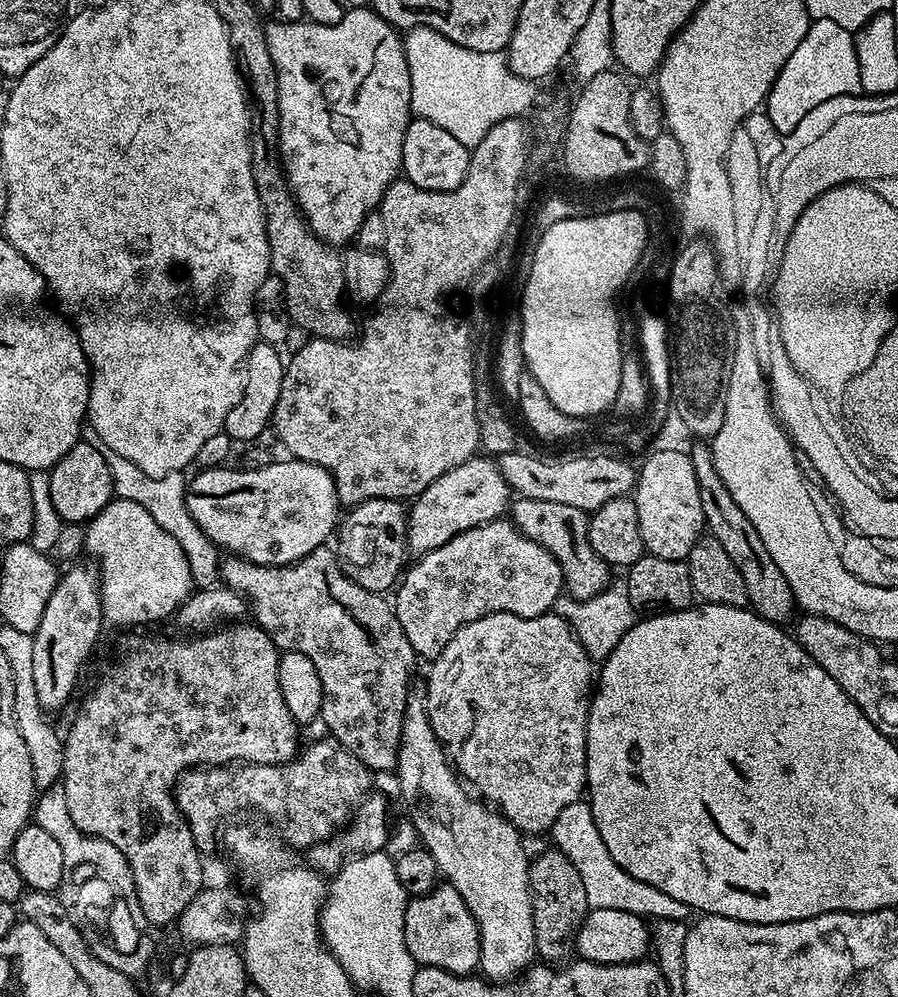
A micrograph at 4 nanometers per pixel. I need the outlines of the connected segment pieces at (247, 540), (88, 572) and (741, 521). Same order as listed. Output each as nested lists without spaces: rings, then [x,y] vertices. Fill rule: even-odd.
[[[283,458],[284,460],[273,460],[271,463],[264,467],[260,467],[258,470],[246,471],[239,467],[233,466],[221,466],[218,468],[201,469],[193,480],[189,481],[186,488],[187,494],[187,509],[190,510],[191,517],[194,518],[196,524],[208,537],[211,538],[212,543],[219,549],[225,550],[231,555],[237,556],[239,559],[250,561],[252,564],[258,565],[270,565],[272,567],[280,567],[286,564],[292,564],[294,561],[301,560],[308,553],[312,553],[314,549],[323,547],[329,538],[333,535],[333,532],[338,526],[340,517],[340,511],[342,505],[337,494],[337,486],[333,480],[333,476],[325,470],[322,466],[317,466],[312,462],[306,462],[305,460],[294,460],[291,458]]]
[[[84,564],[74,565],[68,573],[65,571],[61,575],[33,635],[35,693],[45,710],[60,708],[71,698],[80,680],[80,671],[100,640],[100,627],[105,624],[97,569]]]
[[[696,442],[696,445],[690,448],[690,455],[694,466],[694,478],[698,478],[698,494],[702,494],[702,514],[707,531],[722,545],[722,550],[730,554],[730,562],[738,566],[738,574],[742,574],[742,579],[746,582],[746,594],[751,611],[757,612],[771,624],[787,625],[787,620],[791,621],[798,612],[794,590],[790,590],[790,582],[786,582],[786,578],[782,578],[782,570],[774,566],[774,558],[770,558],[766,546],[762,546],[762,538],[758,538],[754,522],[746,518],[744,511],[738,507],[738,502],[734,502],[730,490],[726,490],[726,482],[722,482],[714,466],[711,447],[707,443]]]

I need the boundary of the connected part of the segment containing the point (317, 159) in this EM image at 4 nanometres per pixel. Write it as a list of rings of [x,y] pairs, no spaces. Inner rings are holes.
[[[367,6],[349,7],[342,22],[337,24],[313,24],[311,22],[285,22],[279,18],[265,23],[266,46],[270,46],[270,58],[274,58],[274,70],[278,78],[278,114],[280,115],[280,163],[284,166],[284,176],[296,197],[296,204],[310,230],[319,240],[327,244],[341,246],[349,240],[355,241],[359,226],[368,212],[377,211],[385,190],[391,186],[402,172],[402,142],[408,129],[408,121],[413,115],[410,102],[410,66],[406,66],[406,54],[401,33],[386,23],[378,13]]]

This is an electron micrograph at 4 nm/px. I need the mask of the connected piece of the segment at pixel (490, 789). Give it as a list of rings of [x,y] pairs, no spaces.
[[[495,612],[462,626],[431,664],[426,691],[428,717],[453,768],[521,833],[547,833],[558,814],[585,795],[588,782],[586,734],[594,661],[571,625],[555,614],[522,618]]]

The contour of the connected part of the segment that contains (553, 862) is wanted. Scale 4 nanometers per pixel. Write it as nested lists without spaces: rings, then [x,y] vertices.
[[[549,850],[529,863],[528,881],[532,895],[537,957],[544,962],[567,961],[573,955],[576,932],[580,928],[580,923],[590,911],[582,878],[578,870],[574,870],[574,862],[570,862],[566,854]]]

